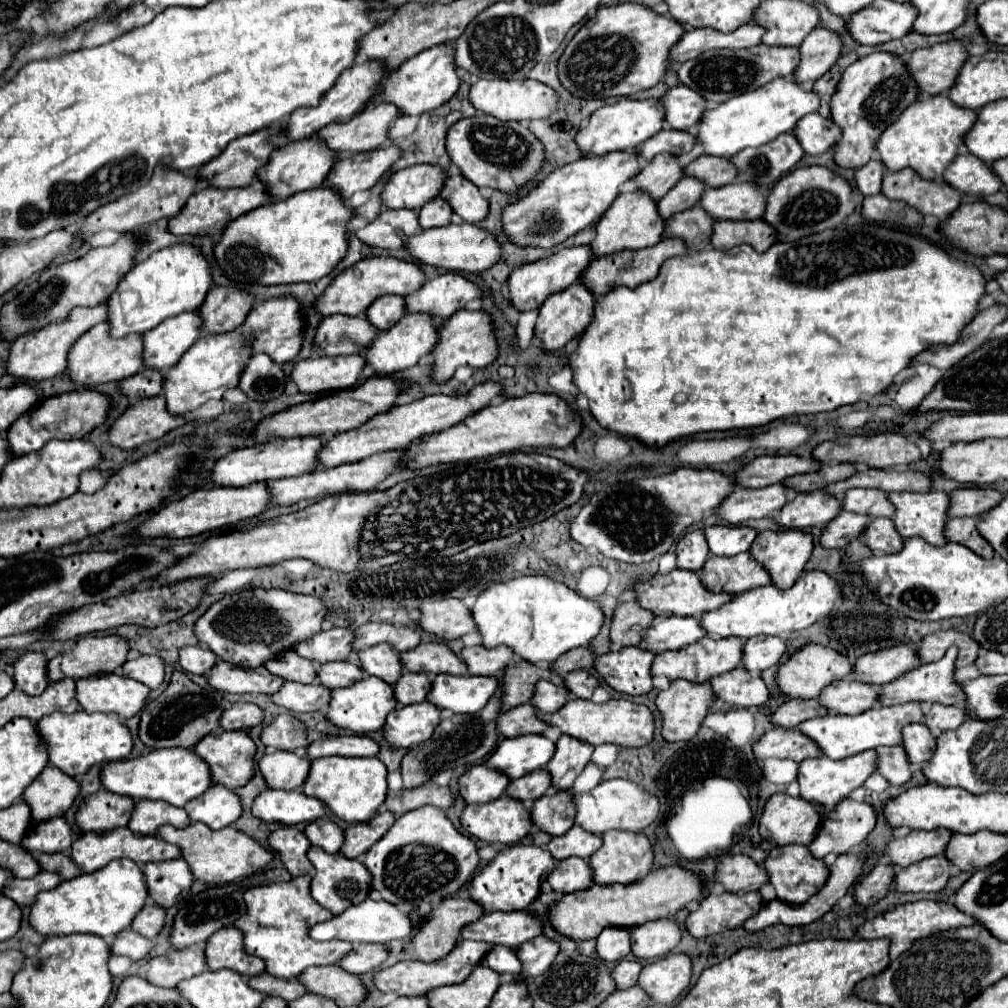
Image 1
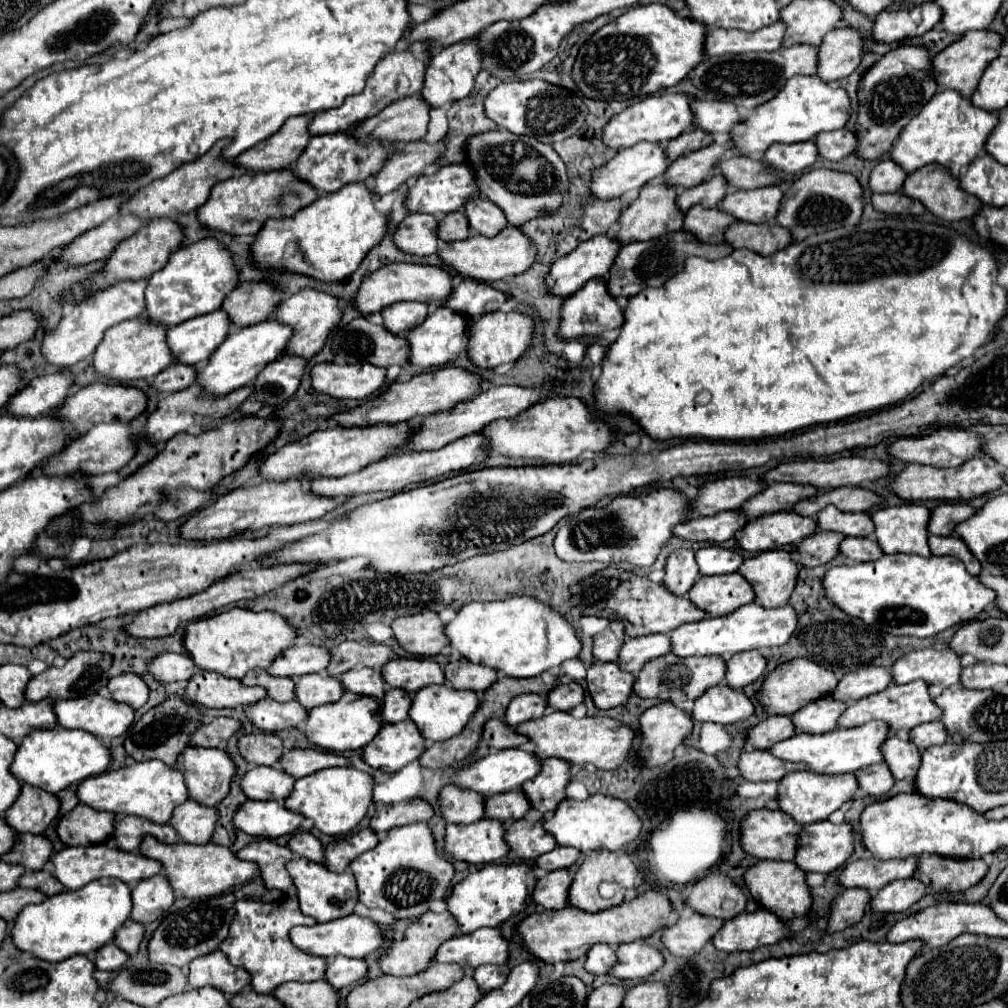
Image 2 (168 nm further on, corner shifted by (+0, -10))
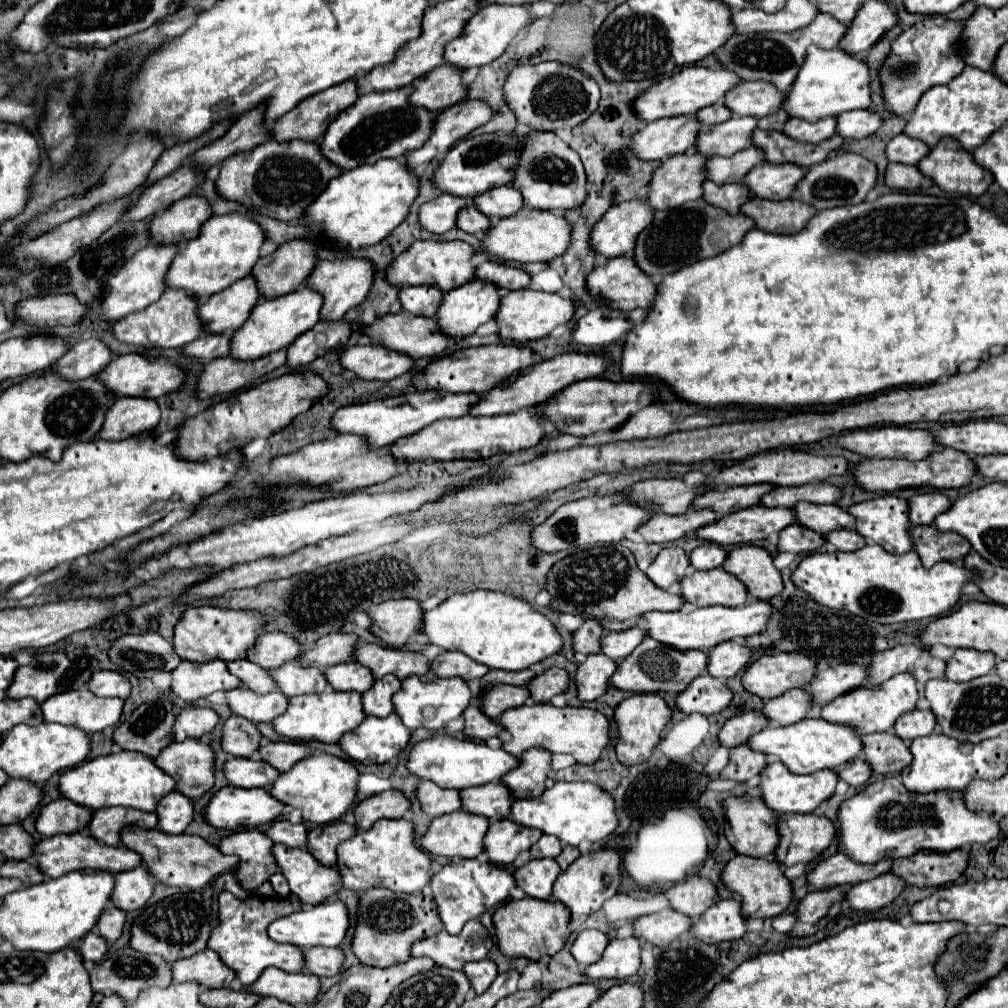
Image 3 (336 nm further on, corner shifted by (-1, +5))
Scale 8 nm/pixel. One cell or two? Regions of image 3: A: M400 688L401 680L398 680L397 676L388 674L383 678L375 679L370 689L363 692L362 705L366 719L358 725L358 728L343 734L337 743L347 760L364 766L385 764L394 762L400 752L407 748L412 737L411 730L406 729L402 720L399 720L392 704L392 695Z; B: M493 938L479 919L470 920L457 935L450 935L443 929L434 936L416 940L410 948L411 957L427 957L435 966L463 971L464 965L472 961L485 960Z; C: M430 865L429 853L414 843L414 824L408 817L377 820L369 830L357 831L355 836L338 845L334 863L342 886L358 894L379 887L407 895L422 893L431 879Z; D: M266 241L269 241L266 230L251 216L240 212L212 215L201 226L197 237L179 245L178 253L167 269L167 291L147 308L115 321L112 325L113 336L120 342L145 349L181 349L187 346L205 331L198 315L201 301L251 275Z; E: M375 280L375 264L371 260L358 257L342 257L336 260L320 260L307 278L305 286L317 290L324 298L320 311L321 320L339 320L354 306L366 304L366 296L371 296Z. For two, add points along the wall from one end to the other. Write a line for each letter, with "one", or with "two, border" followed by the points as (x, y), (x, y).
A: two, border (393, 713), (391, 712), (384, 717), (375, 717), (373, 715), (366, 717)
B: one
C: one
D: two, border (167, 288), (182, 288), (189, 291), (200, 301)
E: one

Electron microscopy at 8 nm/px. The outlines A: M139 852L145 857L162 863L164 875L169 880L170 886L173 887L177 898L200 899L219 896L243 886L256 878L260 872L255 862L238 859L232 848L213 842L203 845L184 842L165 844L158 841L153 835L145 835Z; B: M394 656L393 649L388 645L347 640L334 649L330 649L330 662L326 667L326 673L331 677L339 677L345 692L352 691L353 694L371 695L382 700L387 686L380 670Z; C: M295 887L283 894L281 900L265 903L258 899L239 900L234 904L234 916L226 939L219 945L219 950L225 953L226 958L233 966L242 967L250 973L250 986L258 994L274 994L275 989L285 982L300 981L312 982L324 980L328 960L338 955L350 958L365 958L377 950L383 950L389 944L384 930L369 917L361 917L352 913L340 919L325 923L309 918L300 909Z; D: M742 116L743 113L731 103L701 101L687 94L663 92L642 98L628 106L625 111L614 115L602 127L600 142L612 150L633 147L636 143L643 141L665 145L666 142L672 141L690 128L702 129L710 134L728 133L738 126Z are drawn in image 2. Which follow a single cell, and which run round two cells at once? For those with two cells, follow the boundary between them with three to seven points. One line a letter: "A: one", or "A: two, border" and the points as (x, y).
A: one
B: two, border (379, 670), (371, 666), (359, 666), (346, 670), (339, 677)
C: two, border (317, 923), (296, 925), (289, 932), (289, 938), (303, 951), (328, 959)
D: two, border (692, 98), (689, 102), (689, 108), (693, 127)

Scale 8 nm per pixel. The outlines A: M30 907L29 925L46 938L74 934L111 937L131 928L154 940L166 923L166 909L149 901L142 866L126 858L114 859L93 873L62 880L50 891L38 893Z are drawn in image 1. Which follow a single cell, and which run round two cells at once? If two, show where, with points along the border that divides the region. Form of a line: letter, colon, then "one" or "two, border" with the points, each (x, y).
A: two, border (148, 901), (132, 918), (130, 927)

